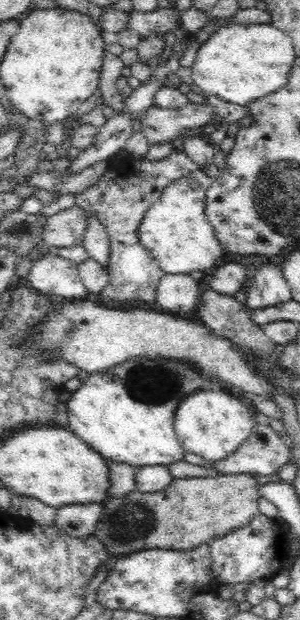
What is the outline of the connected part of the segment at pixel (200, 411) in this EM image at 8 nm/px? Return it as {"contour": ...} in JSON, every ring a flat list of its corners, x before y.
{"contour":[[217,387,193,391,189,397,183,397,176,405,174,414,174,431,185,451,197,453,207,461,219,461,231,455,249,435,255,425,252,407,236,399]]}

